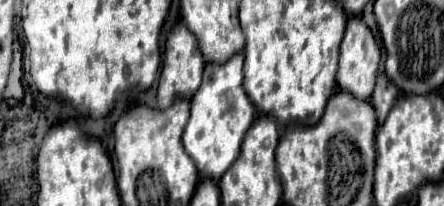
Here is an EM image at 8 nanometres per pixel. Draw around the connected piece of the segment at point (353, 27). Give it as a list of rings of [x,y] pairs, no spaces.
[[[358,17],[356,19],[348,19],[346,33],[344,33],[344,39],[342,39],[342,45],[340,45],[340,61],[338,61],[338,73],[336,73],[338,89],[350,93],[356,99],[370,101],[374,85],[376,85],[380,57],[382,57],[380,47],[376,45],[376,39],[370,33],[368,25],[362,19],[358,19]]]

